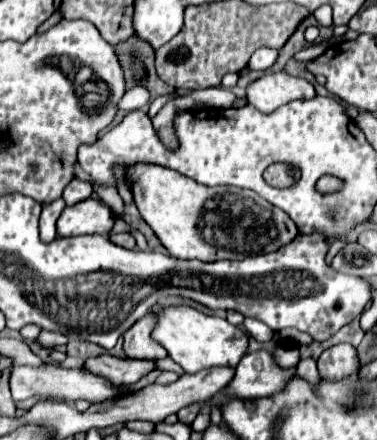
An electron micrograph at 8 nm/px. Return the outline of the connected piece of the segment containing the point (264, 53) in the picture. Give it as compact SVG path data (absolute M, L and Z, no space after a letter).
M270 47L256 49L250 57L250 69L252 71L266 71L278 61L278 55L280 55L278 49L270 49Z

